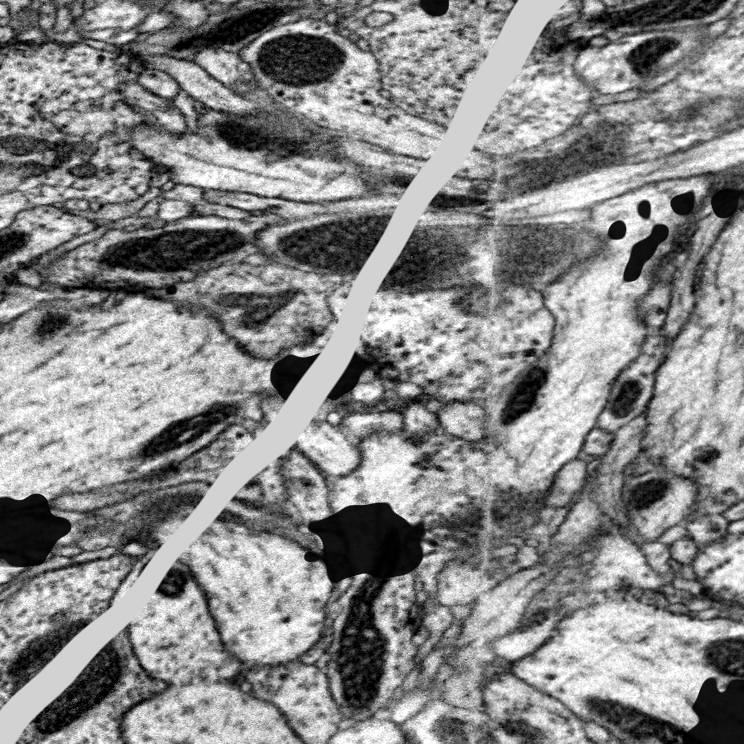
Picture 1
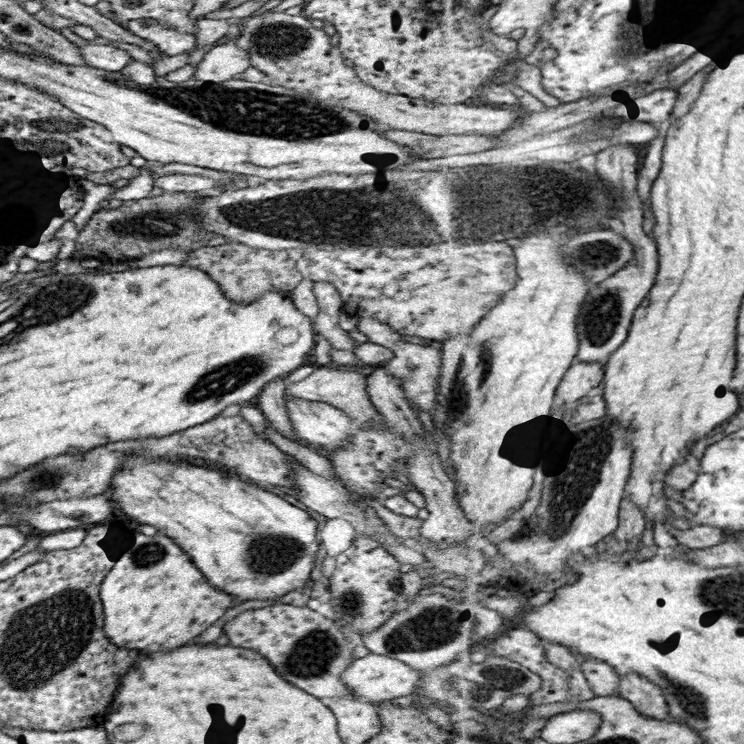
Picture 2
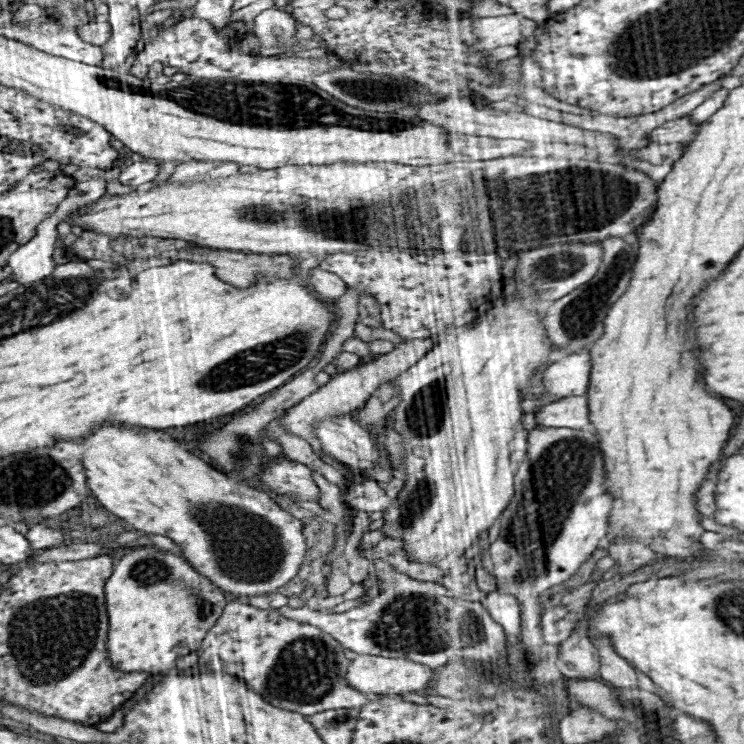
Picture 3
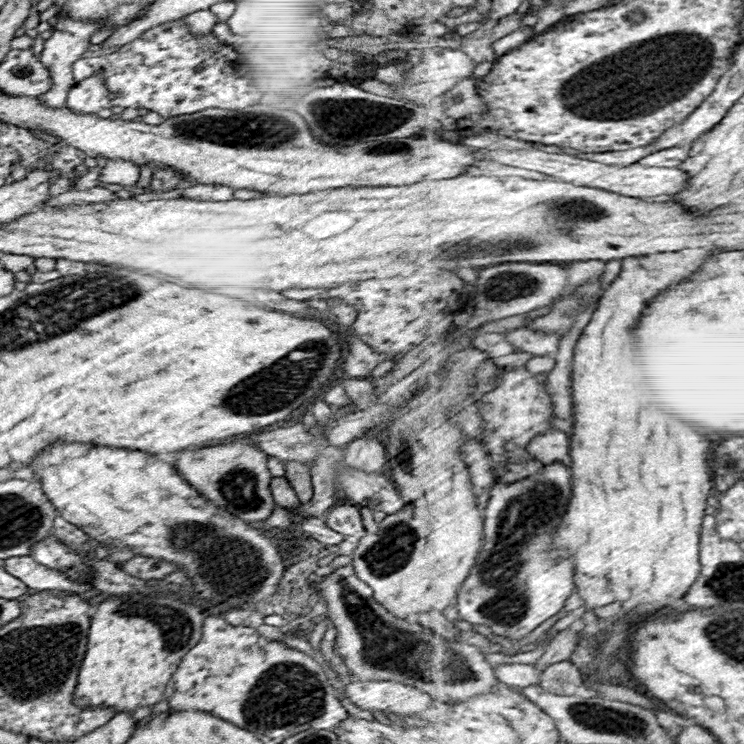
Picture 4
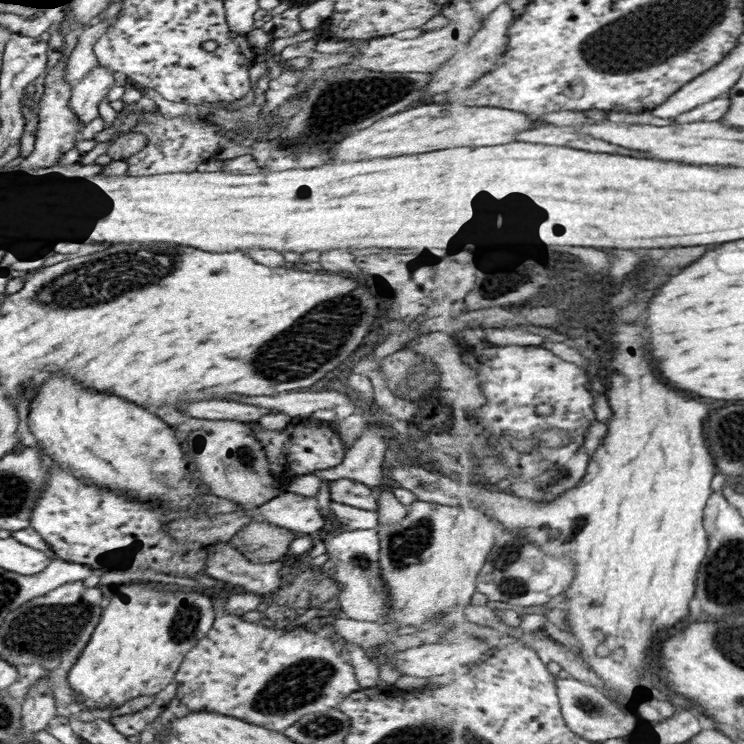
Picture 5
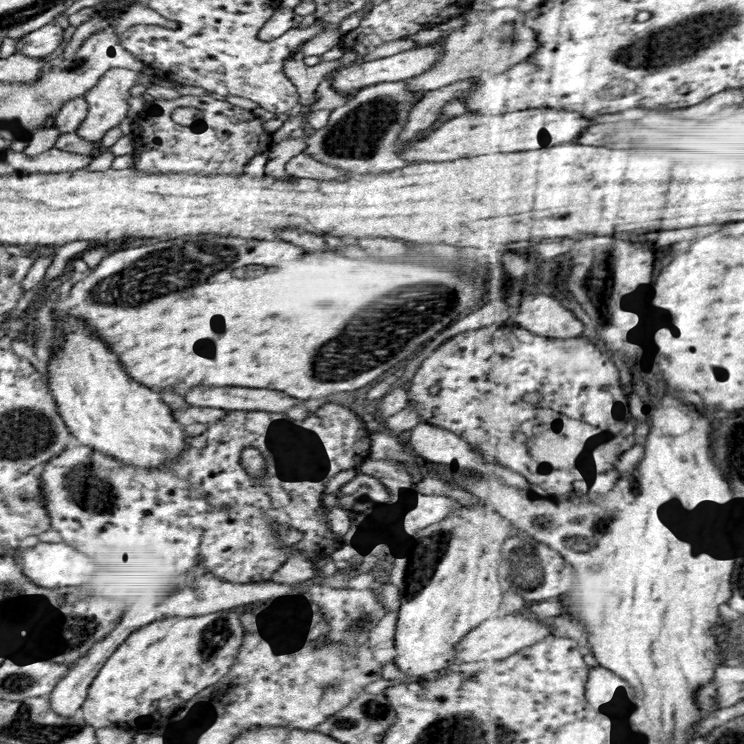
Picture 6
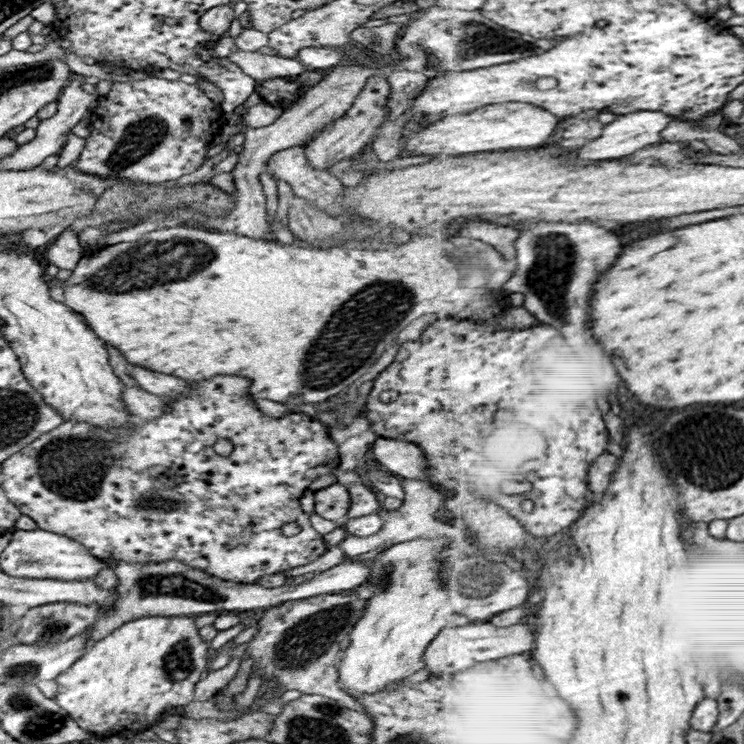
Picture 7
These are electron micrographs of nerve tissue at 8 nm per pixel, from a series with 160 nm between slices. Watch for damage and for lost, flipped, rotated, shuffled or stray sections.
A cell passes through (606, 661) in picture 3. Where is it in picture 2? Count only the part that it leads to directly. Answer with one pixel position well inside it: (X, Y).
(650, 700)

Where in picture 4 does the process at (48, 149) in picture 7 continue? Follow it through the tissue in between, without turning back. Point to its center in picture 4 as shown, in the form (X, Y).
(88, 97)

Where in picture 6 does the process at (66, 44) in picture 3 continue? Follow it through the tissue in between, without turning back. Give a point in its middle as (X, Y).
(42, 42)

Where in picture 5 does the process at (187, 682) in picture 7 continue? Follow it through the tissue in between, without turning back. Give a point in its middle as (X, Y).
(144, 635)

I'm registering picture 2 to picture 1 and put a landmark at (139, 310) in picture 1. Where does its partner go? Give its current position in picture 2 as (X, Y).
(138, 284)

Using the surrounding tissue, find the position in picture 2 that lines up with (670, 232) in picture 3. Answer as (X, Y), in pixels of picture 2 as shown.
(681, 231)

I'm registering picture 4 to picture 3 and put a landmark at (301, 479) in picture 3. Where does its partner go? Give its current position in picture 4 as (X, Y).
(298, 503)

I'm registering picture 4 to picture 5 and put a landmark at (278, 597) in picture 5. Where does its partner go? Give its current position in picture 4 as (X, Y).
(266, 615)

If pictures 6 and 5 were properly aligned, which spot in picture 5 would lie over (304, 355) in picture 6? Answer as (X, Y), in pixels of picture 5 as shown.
(271, 355)

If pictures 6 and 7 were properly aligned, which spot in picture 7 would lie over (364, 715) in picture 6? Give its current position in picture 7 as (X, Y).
(322, 720)

